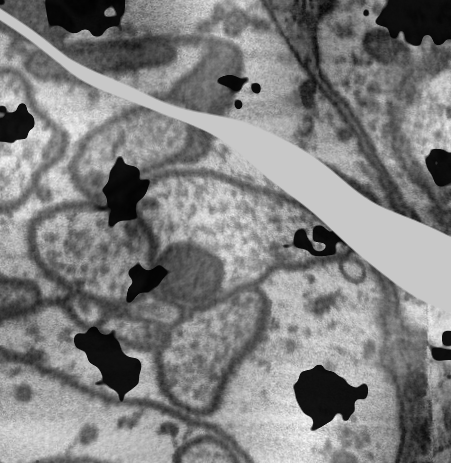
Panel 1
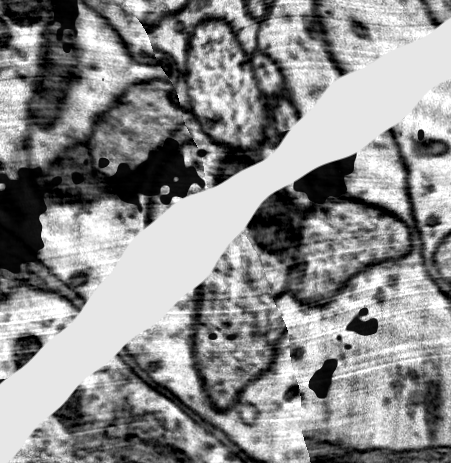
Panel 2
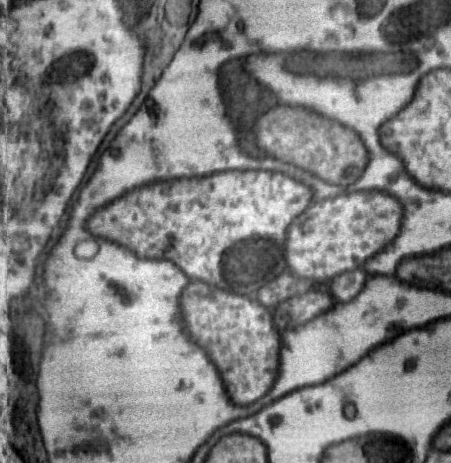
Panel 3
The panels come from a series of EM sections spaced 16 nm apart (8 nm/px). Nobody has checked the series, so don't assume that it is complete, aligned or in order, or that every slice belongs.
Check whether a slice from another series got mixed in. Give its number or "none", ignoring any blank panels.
none

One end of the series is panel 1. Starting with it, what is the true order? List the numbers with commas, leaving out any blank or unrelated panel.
1, 3, 2

